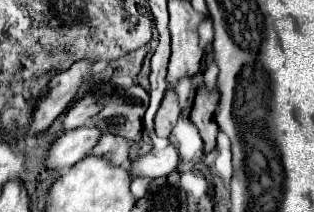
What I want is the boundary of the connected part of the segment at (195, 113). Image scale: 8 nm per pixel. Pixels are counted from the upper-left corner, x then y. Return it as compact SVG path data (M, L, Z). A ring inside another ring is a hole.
M199 89L195 103L193 103L193 109L191 109L191 115L189 115L189 119L193 121L193 125L197 127L201 139L203 139L203 151L205 153L213 151L215 139L217 139L217 133L219 133L219 127L215 125L217 103L219 103L217 91L209 93L205 89Z

